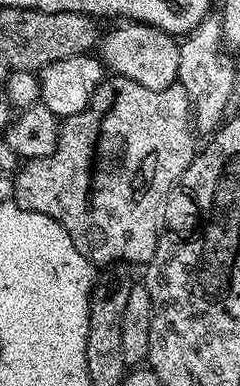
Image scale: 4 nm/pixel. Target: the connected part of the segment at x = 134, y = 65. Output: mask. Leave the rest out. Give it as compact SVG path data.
M126 22L123 28L114 28L110 33L103 35L100 40L100 59L107 69L111 68L114 76L123 76L132 82L140 82L140 86L148 86L148 90L164 90L175 84L180 66L179 41L159 28L147 24Z

